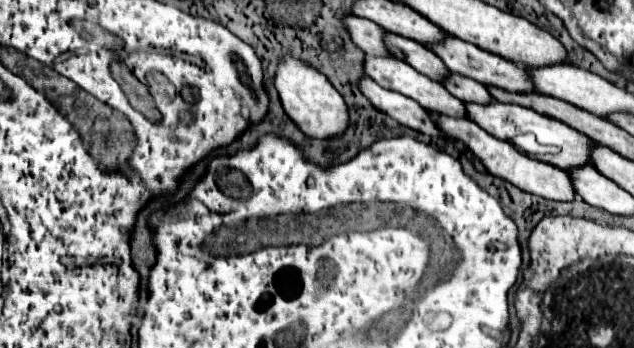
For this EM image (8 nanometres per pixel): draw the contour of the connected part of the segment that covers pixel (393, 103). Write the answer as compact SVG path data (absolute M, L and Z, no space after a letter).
M361 76L357 86L359 86L359 92L373 104L373 108L391 116L401 126L413 128L413 130L429 134L429 136L443 136L441 132L435 130L433 118L429 118L429 112L425 108L421 108L415 100L411 100L399 92L381 88L369 76Z

